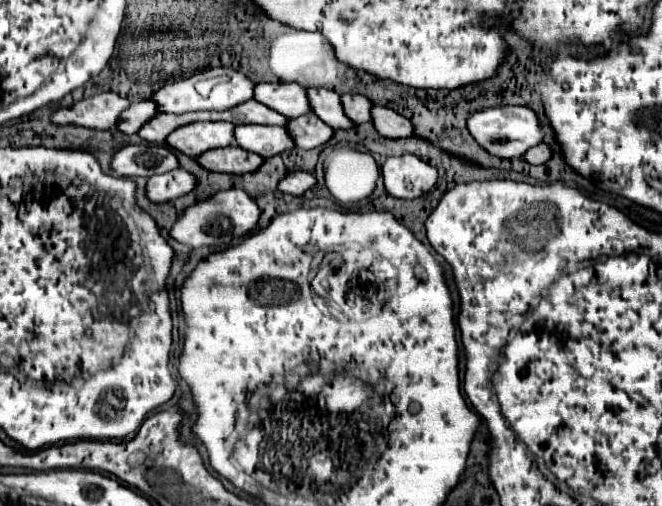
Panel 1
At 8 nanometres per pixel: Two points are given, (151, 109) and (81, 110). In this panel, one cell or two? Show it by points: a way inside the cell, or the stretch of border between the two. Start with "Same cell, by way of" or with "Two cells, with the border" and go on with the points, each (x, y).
Two cells, with the border (114, 131), (116, 125), (118, 124), (118, 119), (122, 114), (122, 111), (124, 111), (124, 109), (127, 109), (131, 105), (131, 102)

